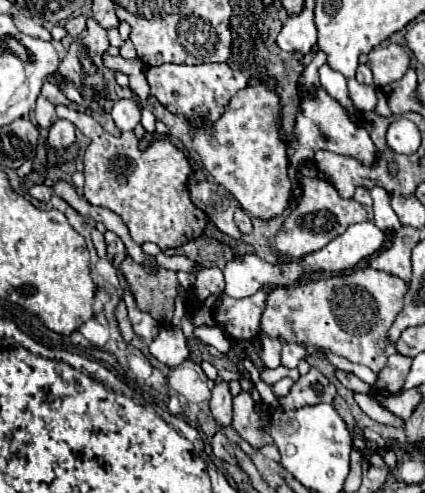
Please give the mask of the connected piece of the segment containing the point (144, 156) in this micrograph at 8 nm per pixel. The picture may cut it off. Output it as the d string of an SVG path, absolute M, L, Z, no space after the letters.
M56 106L56 116L70 120L84 136L90 136L90 146L84 152L84 198L92 206L102 206L116 212L130 230L136 244L154 242L160 250L178 248L190 238L198 238L206 226L206 214L198 210L186 188L190 174L188 158L168 140L158 140L144 152L138 150L134 132L122 132L120 138L108 134L90 114Z

